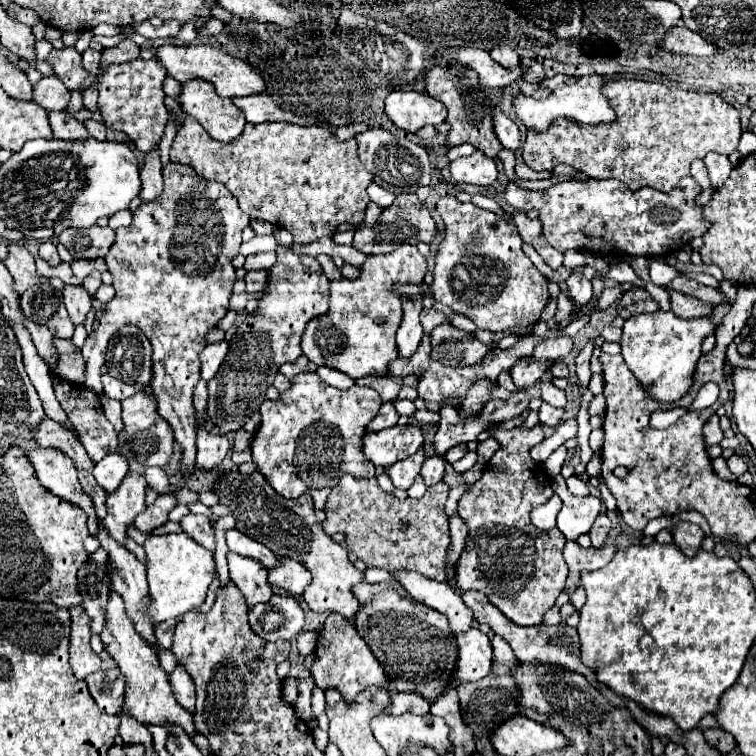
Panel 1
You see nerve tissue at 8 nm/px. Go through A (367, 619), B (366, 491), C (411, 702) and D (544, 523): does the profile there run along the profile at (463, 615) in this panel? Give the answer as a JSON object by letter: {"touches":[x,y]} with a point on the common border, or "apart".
{"A":{"touches":[426,605]},"B":{"touches":[421,574]},"C":"apart","D":"apart"}

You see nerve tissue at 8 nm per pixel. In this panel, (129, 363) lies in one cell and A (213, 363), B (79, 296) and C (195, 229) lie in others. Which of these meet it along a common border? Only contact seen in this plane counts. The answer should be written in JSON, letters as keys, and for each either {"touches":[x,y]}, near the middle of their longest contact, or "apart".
{"A":"apart","B":"apart","C":{"touches":[144,335]}}

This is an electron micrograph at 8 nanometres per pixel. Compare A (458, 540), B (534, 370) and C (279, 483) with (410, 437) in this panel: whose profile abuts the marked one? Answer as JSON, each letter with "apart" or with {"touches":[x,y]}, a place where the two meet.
{"A":"apart","B":"apart","C":{"touches":[363,451]}}

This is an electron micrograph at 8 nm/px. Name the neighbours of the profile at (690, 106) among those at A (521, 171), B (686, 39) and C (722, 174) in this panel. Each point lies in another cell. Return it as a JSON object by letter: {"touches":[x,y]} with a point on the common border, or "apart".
{"A":{"touches":[536,170]},"B":"apart","C":{"touches":[716,151]}}

